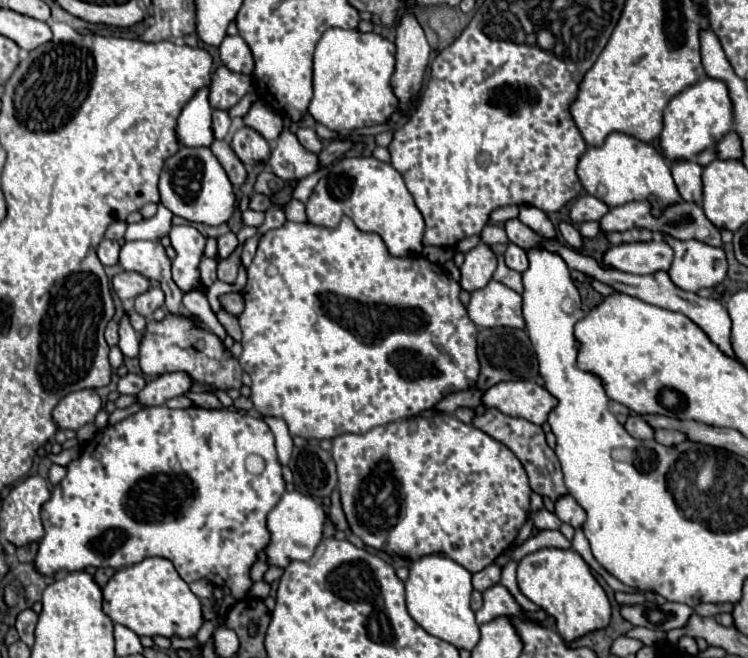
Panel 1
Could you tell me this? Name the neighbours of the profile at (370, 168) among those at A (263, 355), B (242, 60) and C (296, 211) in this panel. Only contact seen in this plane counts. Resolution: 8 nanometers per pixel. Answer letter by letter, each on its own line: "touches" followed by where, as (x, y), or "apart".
A: touches (363, 230)
B: apart
C: touches (305, 211)

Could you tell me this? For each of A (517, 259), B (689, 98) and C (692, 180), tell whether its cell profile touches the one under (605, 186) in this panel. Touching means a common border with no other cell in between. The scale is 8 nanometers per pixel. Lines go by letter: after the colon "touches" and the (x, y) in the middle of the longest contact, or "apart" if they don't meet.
A: apart
B: touches (662, 155)
C: touches (674, 181)

